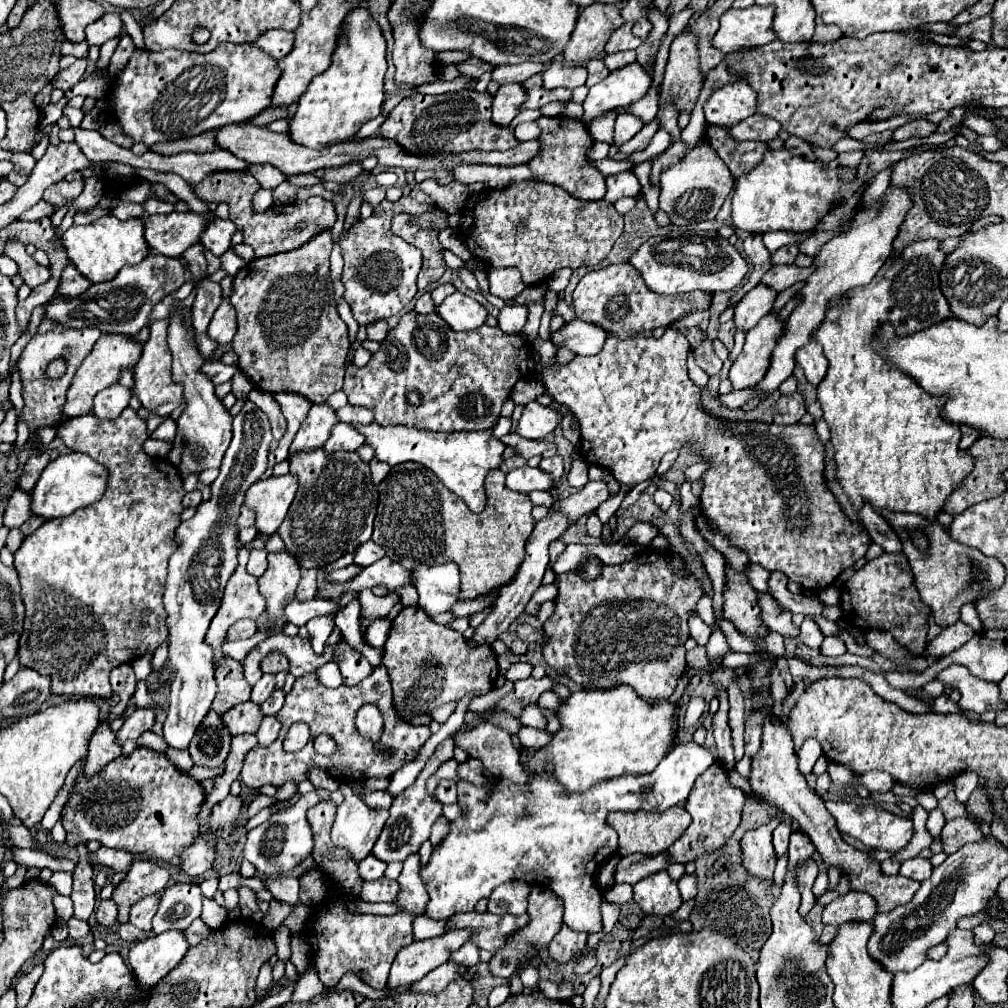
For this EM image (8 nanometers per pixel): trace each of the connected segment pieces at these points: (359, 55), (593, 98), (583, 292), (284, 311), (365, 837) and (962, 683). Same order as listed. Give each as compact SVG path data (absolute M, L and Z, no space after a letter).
M358 6L348 12L342 26L342 38L346 44L336 44L332 64L328 70L312 78L308 90L298 102L294 118L290 120L290 138L308 148L330 146L344 138L352 138L364 122L382 112L386 40L368 8Z
M638 60L612 70L600 84L590 88L584 100L584 118L592 120L598 114L640 100L648 92L650 84L652 80L646 76Z
M614 264L606 266L602 270L588 272L572 292L574 300L574 312L580 320L596 324L610 334L642 334L648 328L654 330L658 326L670 326L674 320L682 318L684 314L696 312L696 310L708 310L710 308L710 294L706 292L686 292L684 296L660 296L644 286L644 280L640 278L640 272L632 264Z
M330 228L312 238L306 246L274 254L268 258L254 258L236 276L230 294L230 304L238 314L238 332L232 340L232 350L238 354L238 370L248 376L254 388L264 392L296 392L314 404L322 404L330 394L342 388L344 358L350 348L348 326L338 316L332 298L330 280L330 252L334 248Z
M340 784L344 802L338 806L332 826L332 842L350 850L354 860L362 860L370 854L380 830L388 818L388 810L374 810L366 806L348 784Z
M952 664L944 668L936 680L940 680L944 686L950 686L952 690L958 690L961 694L958 705L964 710L974 710L978 714L986 710L1004 710L1006 704L1000 702L998 684L980 680L968 672L966 666Z

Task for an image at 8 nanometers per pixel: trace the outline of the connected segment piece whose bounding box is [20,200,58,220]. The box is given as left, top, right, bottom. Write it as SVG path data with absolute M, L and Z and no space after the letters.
M40 200L36 206L32 206L32 210L26 210L26 212L20 216L20 220L40 220L40 218L44 218L44 216L52 216L56 210L58 210L58 208L48 206L48 202Z

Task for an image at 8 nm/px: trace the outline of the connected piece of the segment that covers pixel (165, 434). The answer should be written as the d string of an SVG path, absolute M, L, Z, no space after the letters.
M168 416L166 422L162 422L162 424L160 424L160 426L158 426L150 436L174 444L174 438L176 438L176 424L174 424L174 420Z

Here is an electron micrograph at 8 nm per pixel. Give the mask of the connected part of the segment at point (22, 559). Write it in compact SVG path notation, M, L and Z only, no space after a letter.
M128 406L118 418L114 420L100 420L94 414L86 414L76 418L70 418L66 426L58 426L58 436L62 442L72 448L74 452L86 452L100 464L108 466L110 470L110 482L108 490L104 492L102 500L76 510L74 514L66 518L54 518L44 522L34 534L26 536L22 546L14 552L14 568L20 574L20 584L22 584L22 600L26 604L26 620L24 620L24 634L20 638L20 648L18 648L18 660L20 666L32 668L40 674L46 674L52 678L50 692L52 694L64 694L64 696L98 696L98 698L112 698L112 688L110 688L110 672L120 666L120 664L130 664L136 658L142 658L146 654L154 654L154 650L166 640L168 630L166 630L166 612L162 604L162 594L164 594L164 580L166 580L166 564L170 554L174 552L174 530L180 524L180 512L184 510L182 506L182 480L178 470L168 462L168 460L158 460L152 456L146 456L142 452L142 444L148 438L146 434L146 422L136 416L136 412Z

